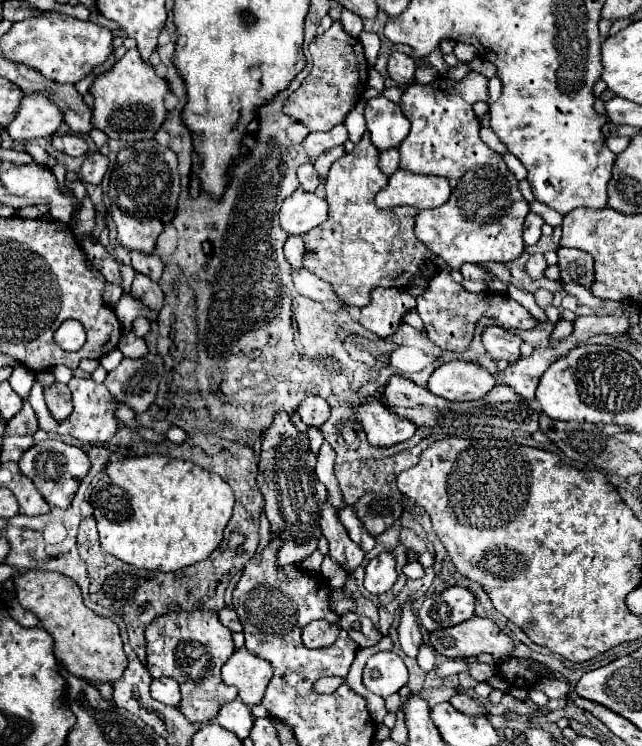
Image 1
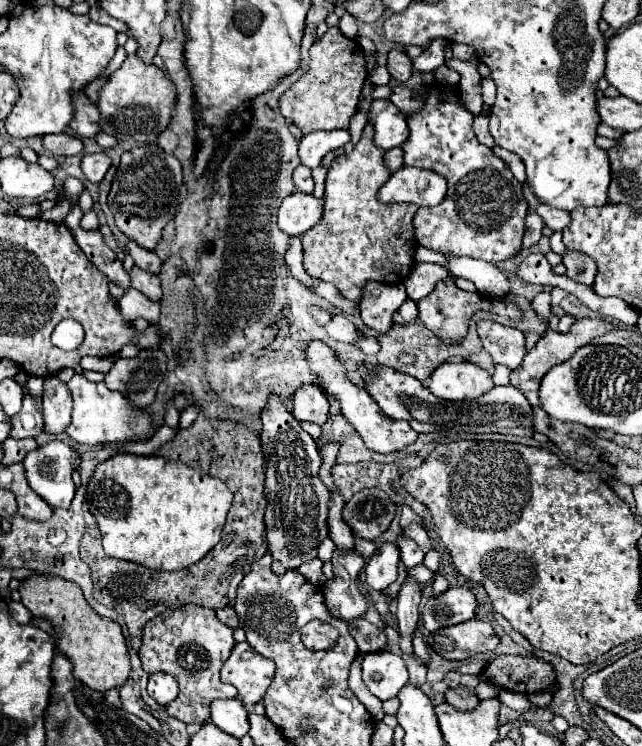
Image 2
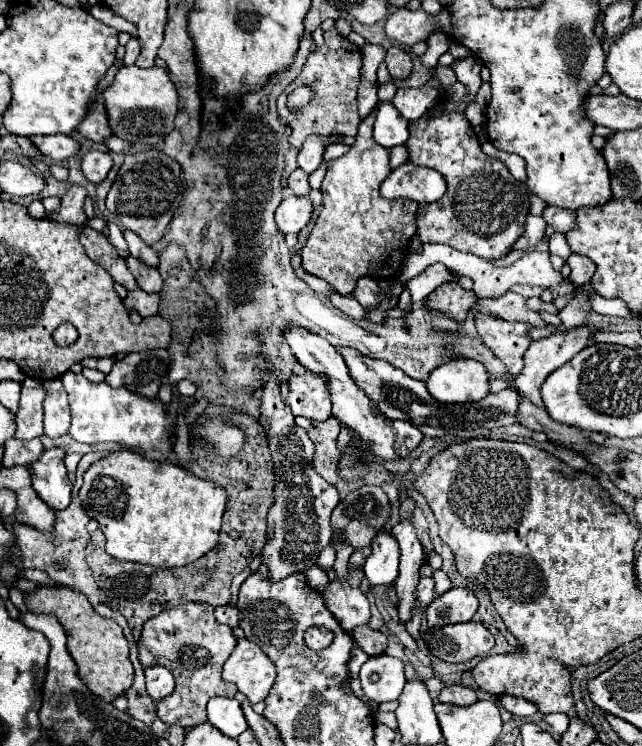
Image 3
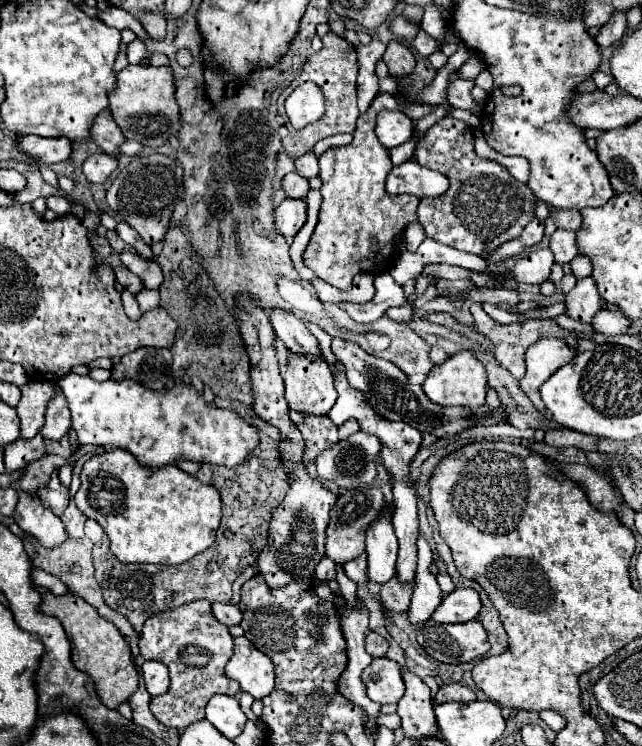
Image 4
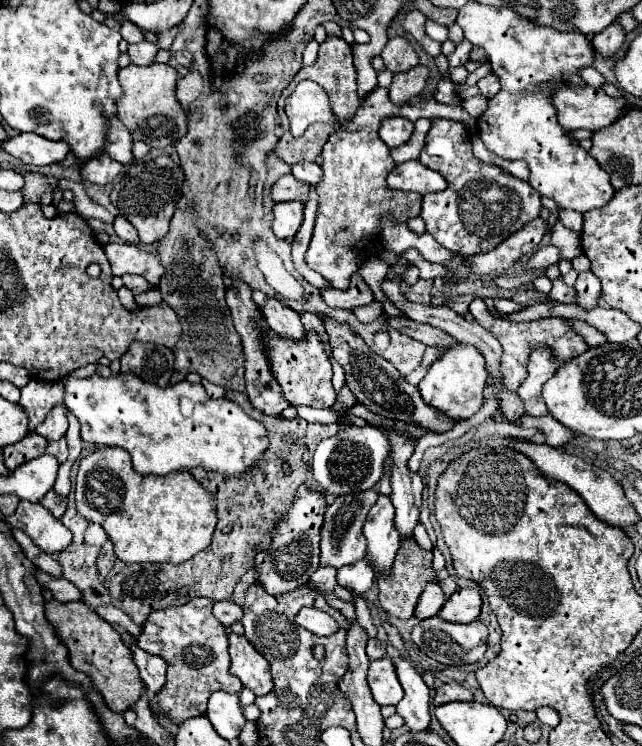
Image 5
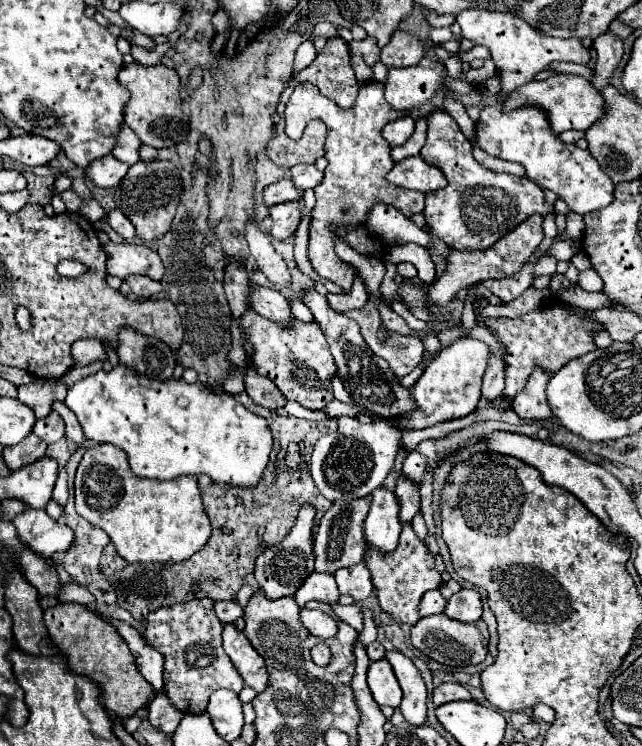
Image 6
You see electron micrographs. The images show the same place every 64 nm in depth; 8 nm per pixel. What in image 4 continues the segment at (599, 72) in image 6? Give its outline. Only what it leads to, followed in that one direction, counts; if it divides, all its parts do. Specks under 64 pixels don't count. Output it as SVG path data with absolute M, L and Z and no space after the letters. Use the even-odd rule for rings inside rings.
M616 12L616 16L612 16L612 22L608 22L596 36L596 44L600 48L608 48L614 46L626 32L626 16L620 12Z

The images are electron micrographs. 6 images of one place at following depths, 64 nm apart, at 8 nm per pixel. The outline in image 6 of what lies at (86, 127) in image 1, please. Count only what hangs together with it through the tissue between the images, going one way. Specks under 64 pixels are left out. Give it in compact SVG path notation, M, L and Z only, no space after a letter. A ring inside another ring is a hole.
M124 126L120 130L120 140L116 144L116 150L112 150L112 154L118 160L122 160L122 162L132 166L132 164L136 164L140 160L140 154L138 154L140 146L142 146L142 140L128 126Z

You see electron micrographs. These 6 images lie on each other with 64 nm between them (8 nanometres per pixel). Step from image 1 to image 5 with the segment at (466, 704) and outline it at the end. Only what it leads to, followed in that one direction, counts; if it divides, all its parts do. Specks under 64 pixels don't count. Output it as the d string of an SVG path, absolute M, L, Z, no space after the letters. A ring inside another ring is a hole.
M450 682L450 684L442 684L440 688L436 688L436 694L434 694L434 700L432 704L434 706L440 706L440 704L446 704L446 702L454 702L454 700L472 700L472 692L458 684L458 682Z

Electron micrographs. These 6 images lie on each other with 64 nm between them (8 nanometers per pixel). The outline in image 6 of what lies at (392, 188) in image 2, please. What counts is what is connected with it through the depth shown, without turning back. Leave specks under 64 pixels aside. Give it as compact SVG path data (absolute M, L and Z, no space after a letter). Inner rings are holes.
M410 156L396 162L386 178L396 186L418 190L424 194L446 186L446 176L442 174L442 170L428 164L422 156Z

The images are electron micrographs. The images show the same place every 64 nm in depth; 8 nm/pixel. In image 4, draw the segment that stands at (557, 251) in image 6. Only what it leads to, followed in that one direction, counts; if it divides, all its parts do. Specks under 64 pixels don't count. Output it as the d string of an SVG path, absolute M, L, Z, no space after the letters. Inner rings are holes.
M550 248L546 250L532 250L528 258L518 260L516 268L512 270L512 276L518 282L528 282L528 284L540 284L550 276L550 268L554 264L554 254Z

